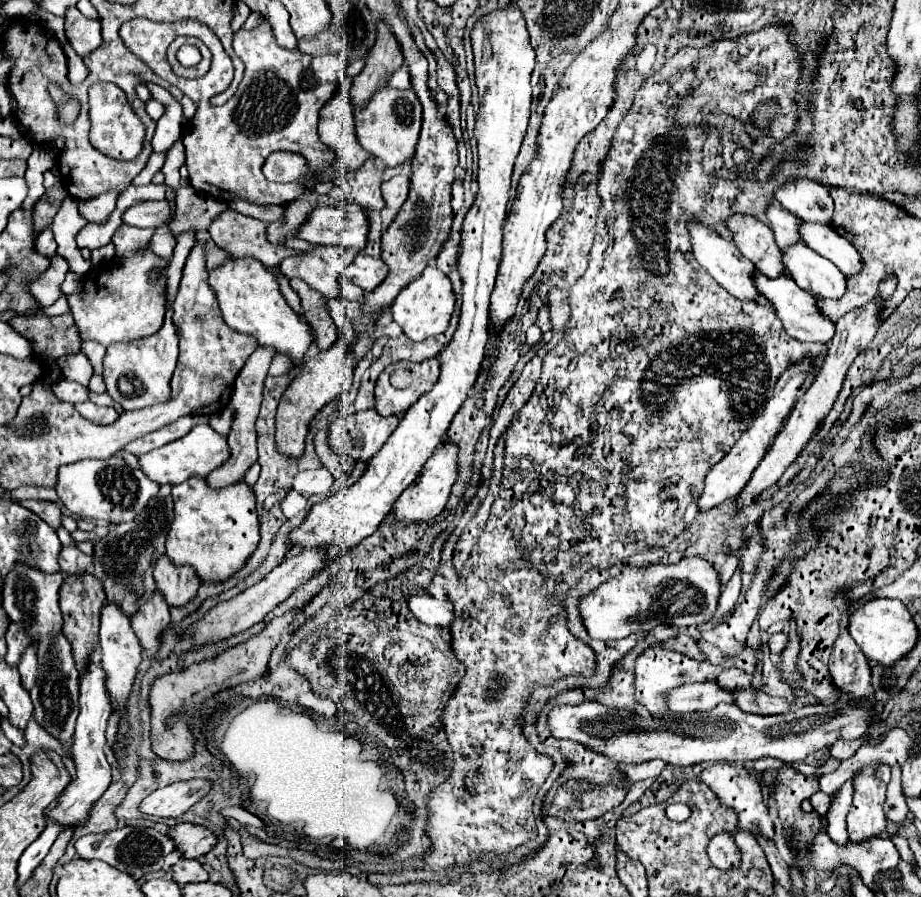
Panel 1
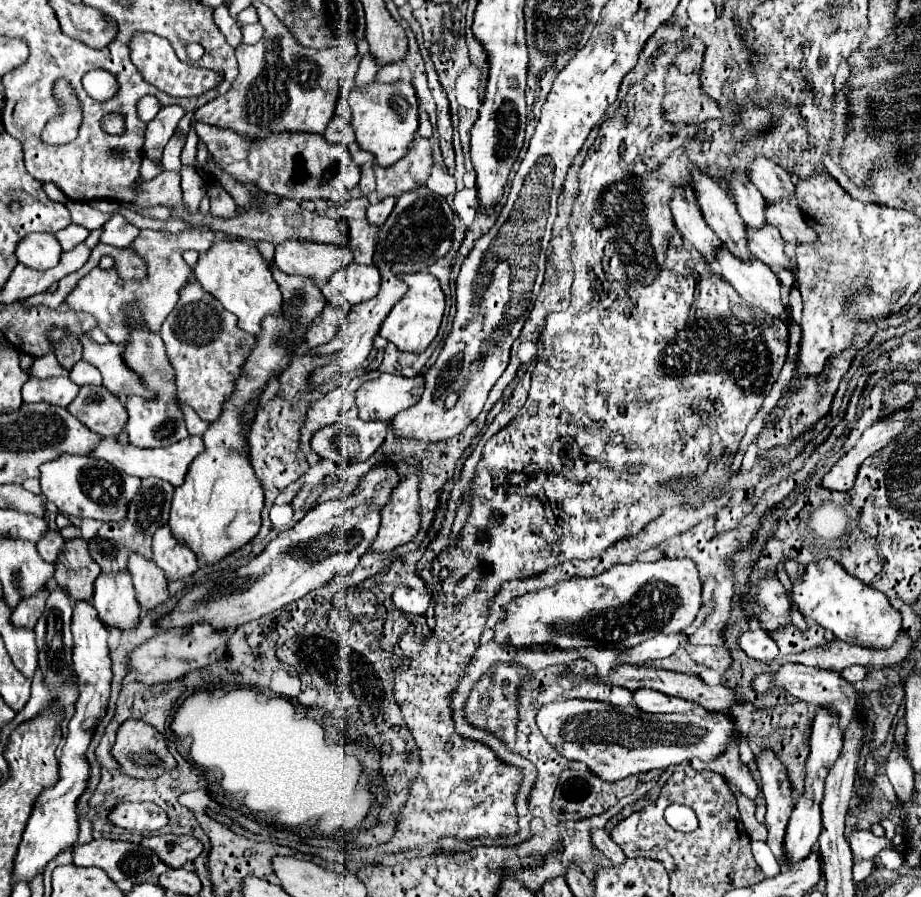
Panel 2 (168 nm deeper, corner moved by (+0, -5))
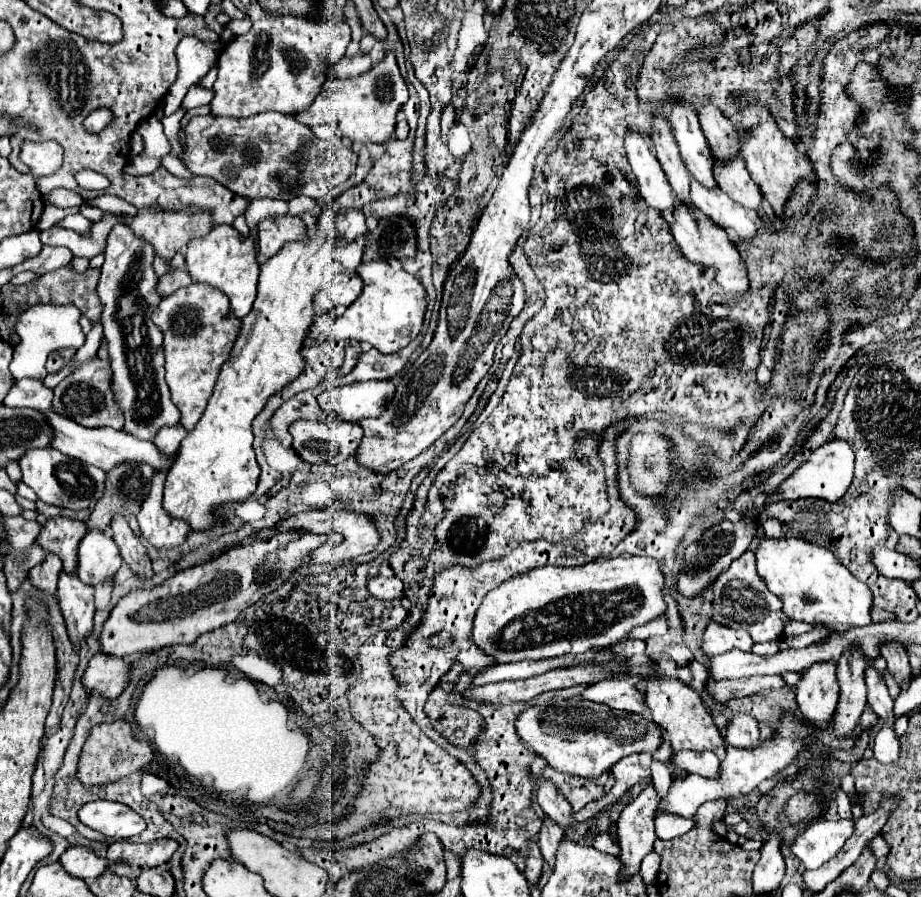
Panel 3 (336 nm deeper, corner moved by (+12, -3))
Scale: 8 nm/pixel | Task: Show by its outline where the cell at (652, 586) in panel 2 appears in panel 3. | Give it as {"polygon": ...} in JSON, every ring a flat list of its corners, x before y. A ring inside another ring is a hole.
{"polygon":[[619,556,605,562,589,562,577,568,539,566,515,574,483,598,473,620,473,642,497,664,545,660,565,654,581,654,589,648,603,648,615,644,635,626,659,618,665,612,661,590,663,574,657,566,657,560,643,556]]}

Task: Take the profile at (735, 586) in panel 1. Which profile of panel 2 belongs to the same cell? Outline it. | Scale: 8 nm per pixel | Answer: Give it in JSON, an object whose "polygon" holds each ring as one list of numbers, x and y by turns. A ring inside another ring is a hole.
{"polygon":[[679,632,679,634,657,634,645,642,641,642,635,648,629,648,627,652,619,654,617,660,625,660,625,662,653,662,659,658,667,658,671,656,683,642,687,640,687,634]]}

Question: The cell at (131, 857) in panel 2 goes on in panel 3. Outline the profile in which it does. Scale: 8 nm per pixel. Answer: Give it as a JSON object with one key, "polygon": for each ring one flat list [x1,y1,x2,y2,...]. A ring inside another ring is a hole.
{"polygon":[[69,846,61,854,59,862,71,876,77,876,83,880,93,880,93,878,101,876,107,870,107,866,111,864,107,858,95,856,95,852,85,846]]}

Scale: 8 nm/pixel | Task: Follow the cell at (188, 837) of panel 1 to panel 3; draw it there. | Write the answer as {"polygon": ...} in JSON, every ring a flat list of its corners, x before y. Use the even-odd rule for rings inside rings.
{"polygon":[[127,840,111,842,107,848,107,858,111,862,121,862,139,868,155,868,169,862,173,852,179,848,175,840,157,840,147,844,133,844]]}

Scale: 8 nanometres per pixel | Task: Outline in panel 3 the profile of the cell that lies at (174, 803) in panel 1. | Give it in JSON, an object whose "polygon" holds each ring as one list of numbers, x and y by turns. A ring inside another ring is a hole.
{"polygon":[[111,800,87,802,79,810,79,820,107,838,131,838,145,830,145,820,129,806]]}

